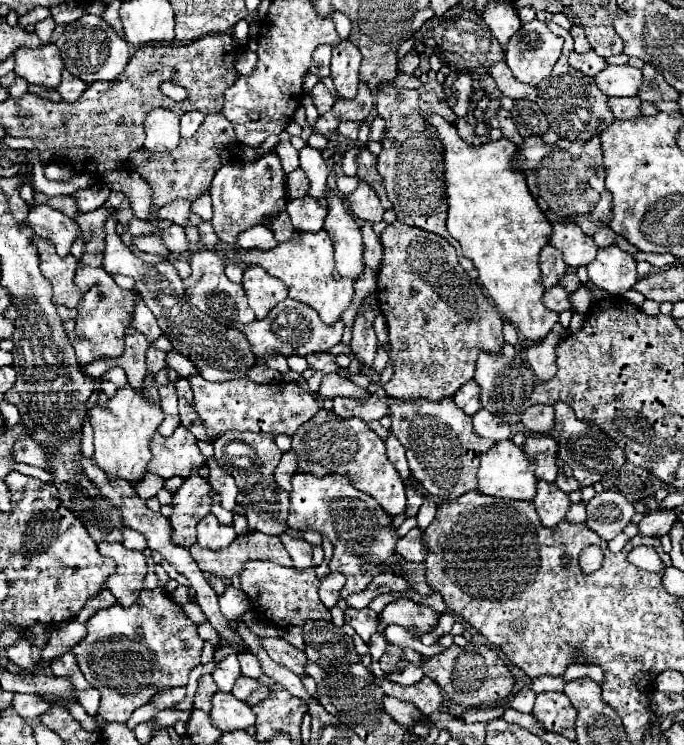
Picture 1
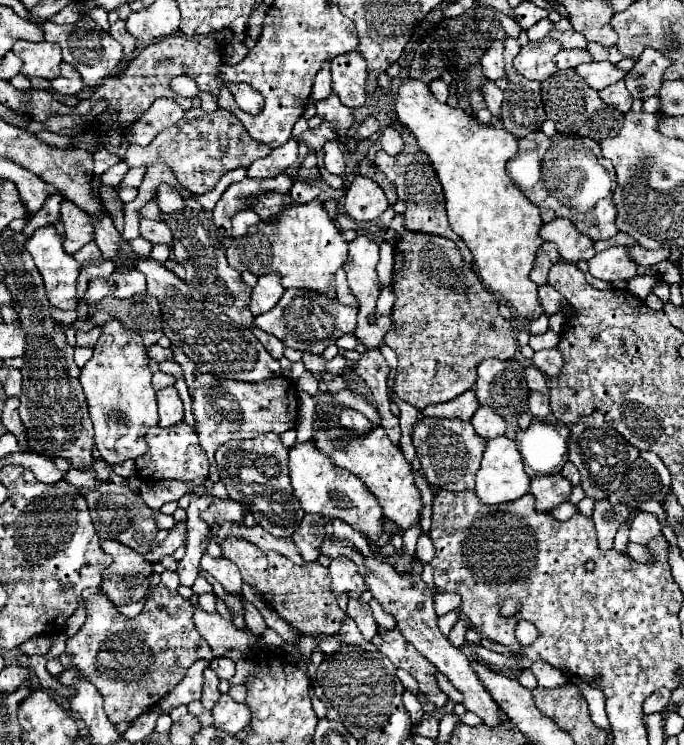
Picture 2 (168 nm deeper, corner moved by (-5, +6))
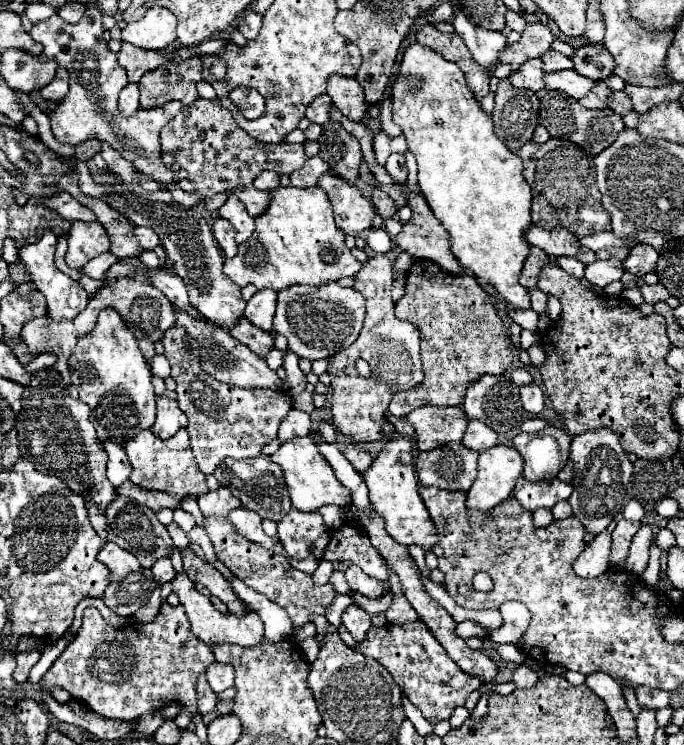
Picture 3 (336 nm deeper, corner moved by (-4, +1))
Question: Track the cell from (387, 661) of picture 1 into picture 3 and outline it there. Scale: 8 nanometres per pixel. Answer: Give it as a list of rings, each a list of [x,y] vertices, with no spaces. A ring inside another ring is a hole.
[[[420,619],[404,625],[386,623],[382,627],[370,627],[364,643],[356,643],[354,649],[382,663],[386,671],[392,673],[392,679],[398,683],[398,687],[402,687],[402,693],[410,699],[410,703],[432,725],[450,719],[452,711],[462,707],[468,695],[482,685],[480,679],[474,675],[464,675],[464,671],[460,671],[460,667],[448,659],[444,647],[436,643],[436,637]]]

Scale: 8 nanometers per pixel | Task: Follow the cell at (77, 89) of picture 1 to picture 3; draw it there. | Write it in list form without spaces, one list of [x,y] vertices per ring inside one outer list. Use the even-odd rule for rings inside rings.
[[[64,67],[56,69],[56,77],[50,85],[40,89],[40,95],[48,101],[60,101],[68,93],[68,71]]]

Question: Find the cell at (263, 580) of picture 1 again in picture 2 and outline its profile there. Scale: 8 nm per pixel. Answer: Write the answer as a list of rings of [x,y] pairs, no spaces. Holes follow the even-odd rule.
[[[227,538],[221,544],[221,550],[227,560],[237,564],[243,582],[253,586],[265,598],[269,608],[273,608],[299,634],[307,636],[313,632],[339,632],[341,618],[347,618],[347,614],[339,608],[337,596],[333,596],[329,590],[329,570],[325,566],[321,566],[319,562],[299,566],[279,552],[263,552],[243,538]]]

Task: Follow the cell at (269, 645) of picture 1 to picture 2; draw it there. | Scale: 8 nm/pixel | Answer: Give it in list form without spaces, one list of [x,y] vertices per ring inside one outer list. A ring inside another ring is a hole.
[[[245,602],[245,622],[247,622],[247,628],[249,628],[257,638],[263,636],[263,632],[267,630],[267,624],[265,624],[263,616],[261,616],[259,610],[257,610],[253,604],[249,604],[249,602]]]

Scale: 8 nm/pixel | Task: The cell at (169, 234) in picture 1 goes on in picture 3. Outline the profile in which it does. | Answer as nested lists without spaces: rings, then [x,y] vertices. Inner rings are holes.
[[[134,227],[134,233],[136,233],[136,237],[144,249],[154,249],[160,243],[158,235],[150,227]]]

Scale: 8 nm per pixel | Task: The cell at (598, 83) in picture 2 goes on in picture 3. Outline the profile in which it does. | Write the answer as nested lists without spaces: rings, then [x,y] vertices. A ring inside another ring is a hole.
[[[556,71],[544,75],[544,91],[562,91],[572,99],[582,99],[596,81],[578,75],[576,71]]]

